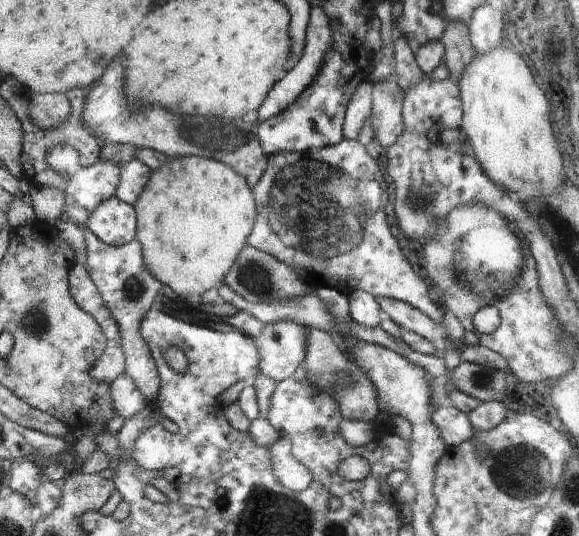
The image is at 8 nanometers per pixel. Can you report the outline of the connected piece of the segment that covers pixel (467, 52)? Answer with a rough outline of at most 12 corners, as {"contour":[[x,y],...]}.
{"contour":[[446,23],[444,63],[457,84],[478,54],[468,23]]}

